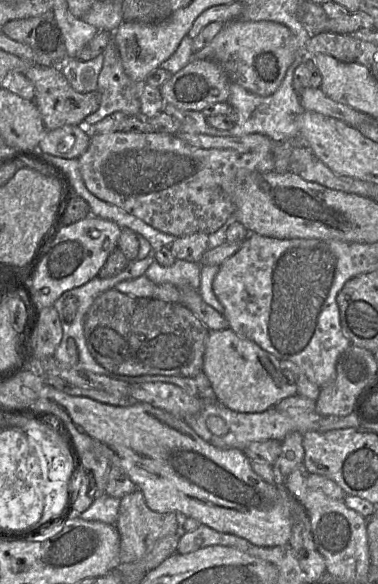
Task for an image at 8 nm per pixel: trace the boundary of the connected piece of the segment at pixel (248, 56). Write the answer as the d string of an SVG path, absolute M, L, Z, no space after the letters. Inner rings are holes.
M232 21L225 24L222 30L220 31L220 33L207 46L201 49L198 54L194 55L193 59L212 60L217 62L227 74L229 81L240 85L241 87L243 87L244 89L246 89L247 91L253 94L256 94L261 97L267 97L274 94L278 90L284 78L286 77L286 73L288 69L292 67L294 62L297 59L302 59L303 61L303 58L298 58L299 51L300 49L298 48L298 43L296 39L293 37L293 34L290 31L290 29L285 25L275 23L275 22L270 22L270 21L259 21L259 22Z

